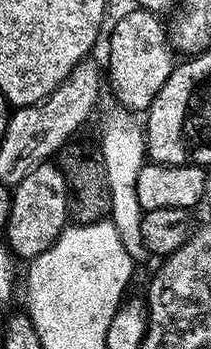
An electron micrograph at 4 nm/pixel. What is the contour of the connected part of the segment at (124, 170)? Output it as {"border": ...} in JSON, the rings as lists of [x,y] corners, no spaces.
{"border":[[[120,105],[106,109],[101,121],[101,150],[99,156],[105,167],[109,182],[110,214],[109,220],[117,227],[122,246],[131,257],[132,262],[139,263],[150,258],[150,253],[141,239],[141,219],[143,210],[137,198],[137,176],[141,167],[147,163],[146,136],[142,126],[135,123],[134,114]]]}

